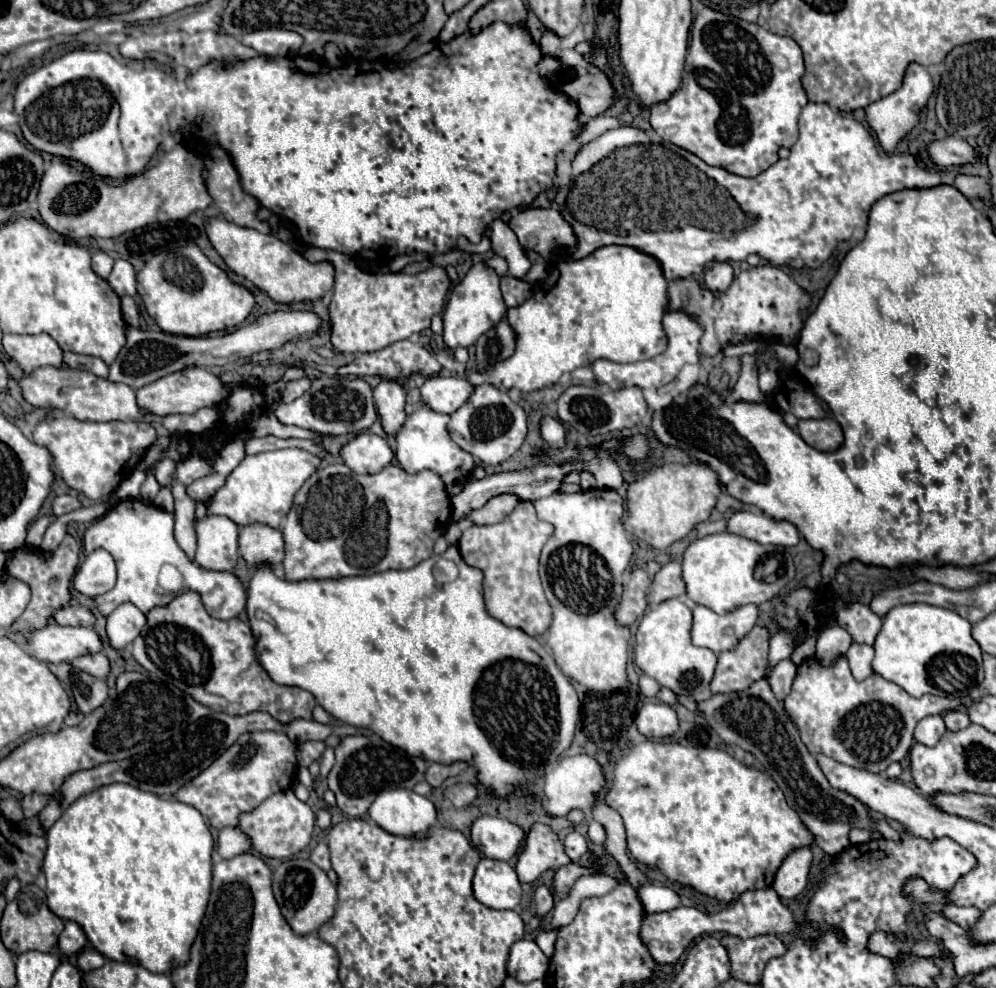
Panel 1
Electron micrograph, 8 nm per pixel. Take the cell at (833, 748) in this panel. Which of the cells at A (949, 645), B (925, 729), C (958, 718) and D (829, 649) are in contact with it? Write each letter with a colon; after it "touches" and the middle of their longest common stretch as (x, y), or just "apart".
A: touches (920, 695)
B: touches (919, 721)
C: touches (952, 709)
D: touches (827, 664)

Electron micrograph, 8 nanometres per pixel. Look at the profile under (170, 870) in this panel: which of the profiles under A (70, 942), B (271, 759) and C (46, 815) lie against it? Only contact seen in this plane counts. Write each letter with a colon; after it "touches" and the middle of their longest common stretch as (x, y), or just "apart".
A: touches (81, 927)
B: touches (197, 811)
C: touches (55, 820)

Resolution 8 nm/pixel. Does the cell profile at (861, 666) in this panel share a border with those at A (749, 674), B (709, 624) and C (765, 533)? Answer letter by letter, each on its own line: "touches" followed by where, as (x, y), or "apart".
A: apart
B: apart
C: apart

